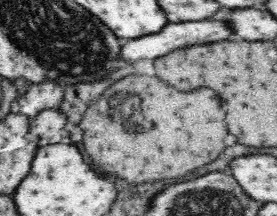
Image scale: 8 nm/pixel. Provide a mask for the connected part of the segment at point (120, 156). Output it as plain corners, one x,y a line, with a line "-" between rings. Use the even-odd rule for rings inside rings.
129,75
111,85
101,99
85,111
83,121
79,123
81,149
85,149
85,157
89,157
93,169
117,173
117,177
125,177
125,181
135,181
137,185
153,181
153,177
183,177
189,171
211,163
225,149
223,139
227,135
227,125
223,119
221,99
211,89
181,93
157,77
-
121,93
131,93
141,99
145,125
131,125
133,115
141,115
139,99

